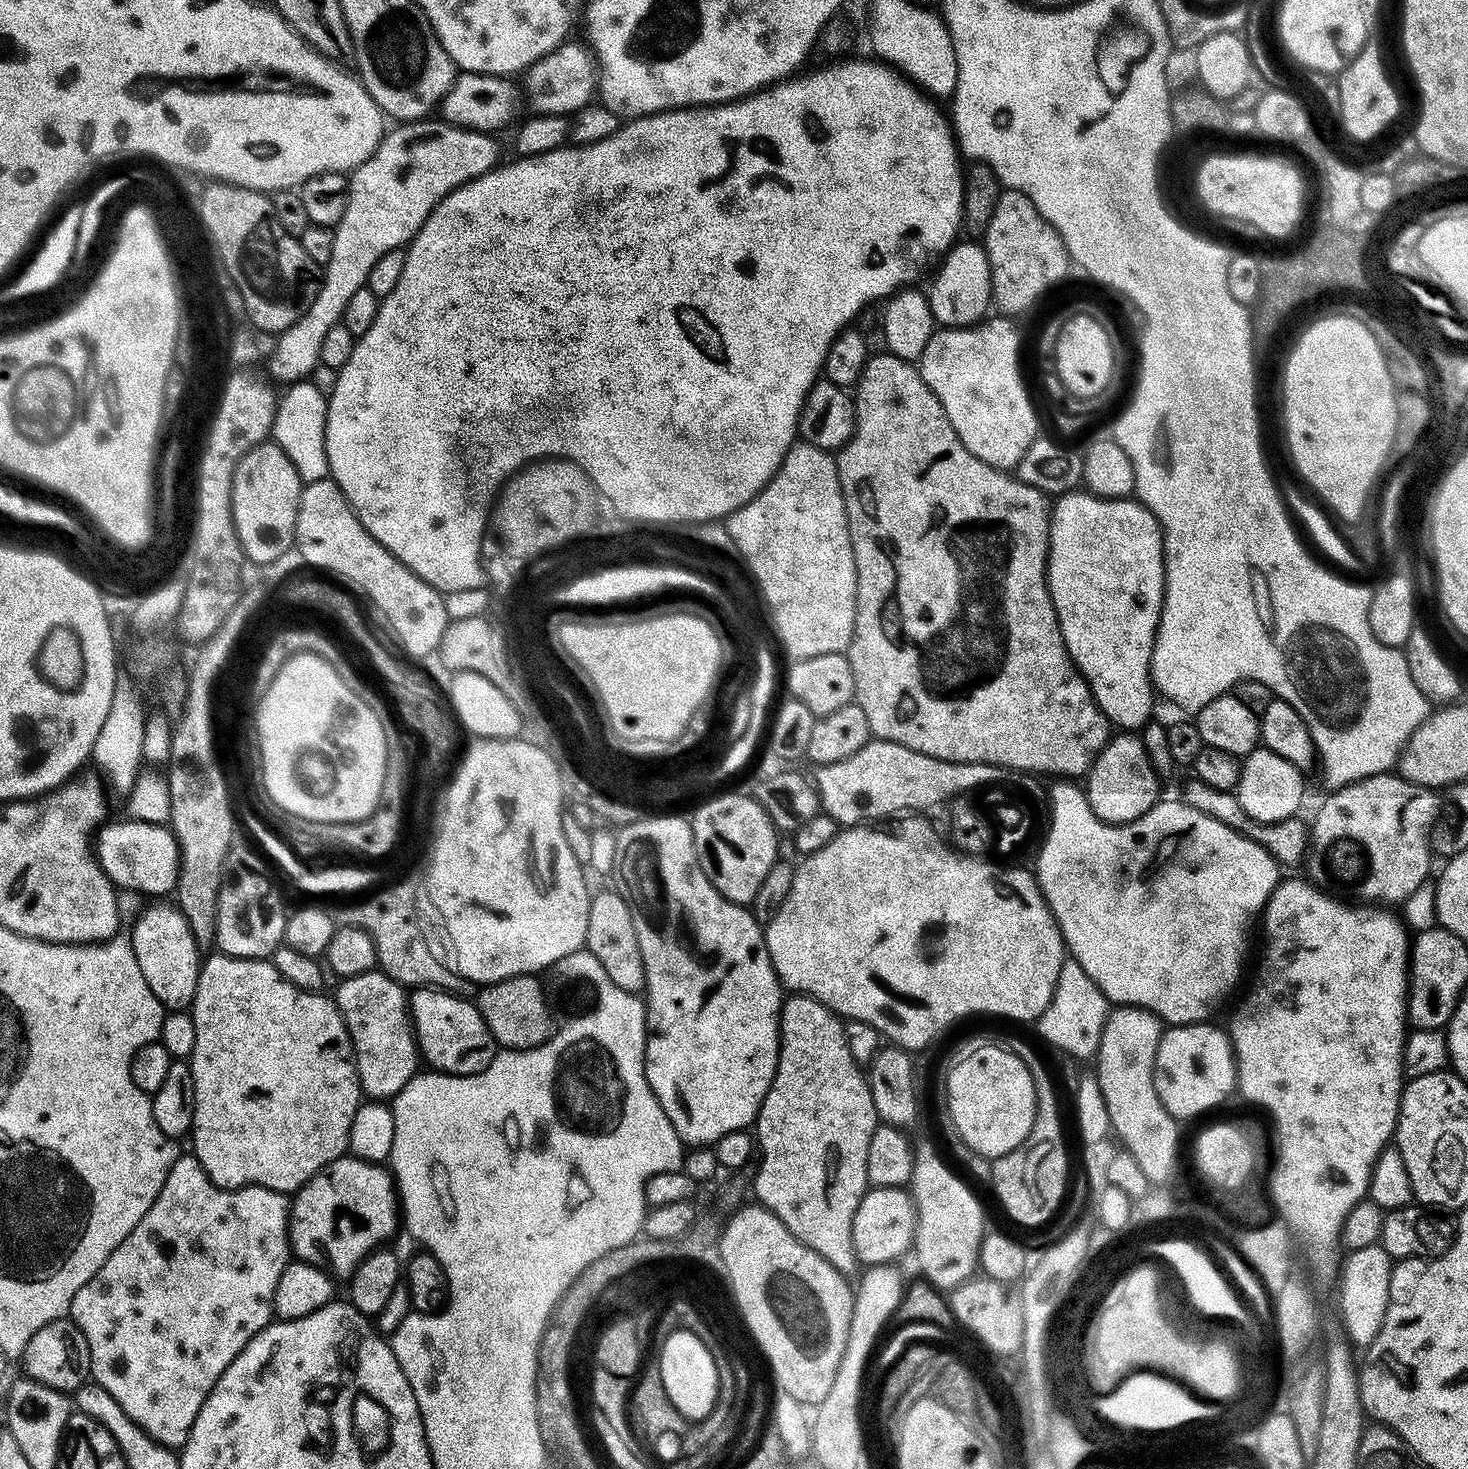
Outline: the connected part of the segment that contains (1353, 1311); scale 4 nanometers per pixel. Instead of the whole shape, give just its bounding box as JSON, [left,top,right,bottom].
[1338,1243,1393,1350]

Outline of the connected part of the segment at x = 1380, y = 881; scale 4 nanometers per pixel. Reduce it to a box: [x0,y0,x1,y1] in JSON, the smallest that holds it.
[1306,772,1442,906]

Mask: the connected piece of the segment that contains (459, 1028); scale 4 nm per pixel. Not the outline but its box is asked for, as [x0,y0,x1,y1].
[410,988,497,1076]

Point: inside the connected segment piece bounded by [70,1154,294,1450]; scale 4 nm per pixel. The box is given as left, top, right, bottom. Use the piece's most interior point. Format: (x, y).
(192, 1283)

